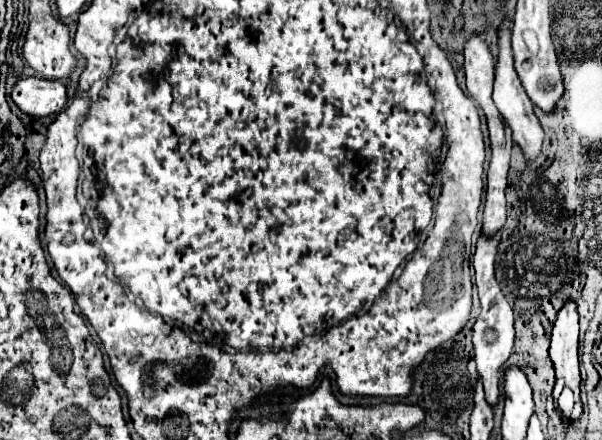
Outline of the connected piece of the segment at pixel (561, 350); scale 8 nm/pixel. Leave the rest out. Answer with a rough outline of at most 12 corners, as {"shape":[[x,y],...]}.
{"shape":[[574,302],[552,330],[550,358],[556,370],[554,400],[574,394],[572,418],[582,416],[578,312]]}

